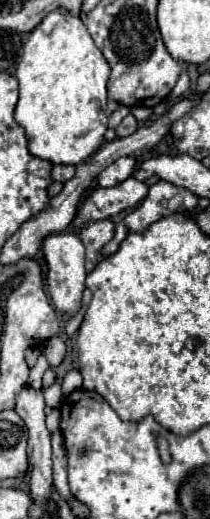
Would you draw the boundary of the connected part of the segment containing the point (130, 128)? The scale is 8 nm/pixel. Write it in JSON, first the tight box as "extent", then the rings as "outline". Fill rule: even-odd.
{"extent":[115,114,139,138],"outline":[[[129,114],[129,116],[125,116],[125,118],[123,118],[123,122],[117,126],[117,130],[115,130],[115,132],[117,132],[117,136],[119,136],[119,138],[123,138],[123,136],[133,134],[133,132],[137,130],[137,126],[139,126],[139,124],[137,124],[135,116],[133,116],[133,114]]]}

